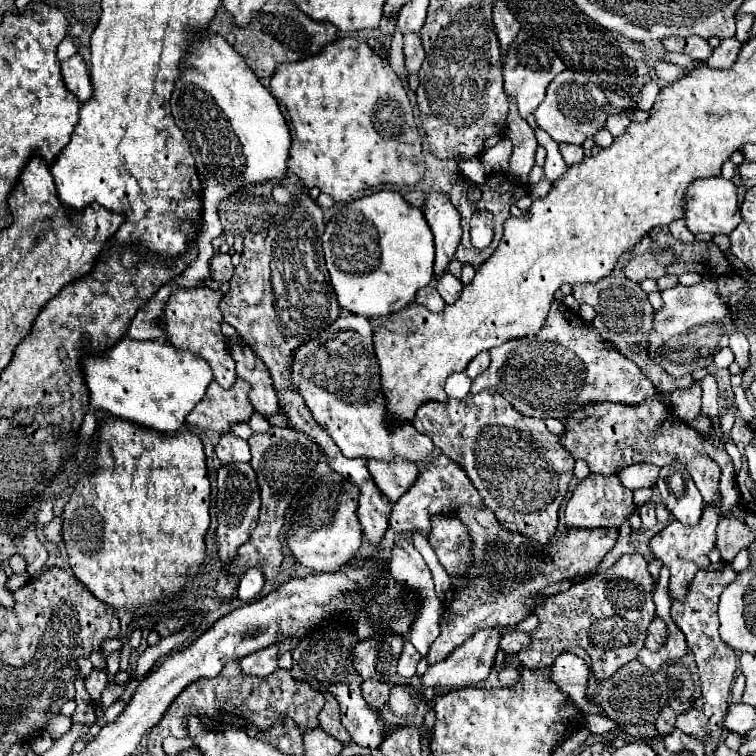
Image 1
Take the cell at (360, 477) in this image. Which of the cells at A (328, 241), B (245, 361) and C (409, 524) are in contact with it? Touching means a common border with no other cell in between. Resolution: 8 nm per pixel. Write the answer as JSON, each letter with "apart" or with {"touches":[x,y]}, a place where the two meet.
{"A":{"touches":[331,282]},"B":{"touches":[268,372]},"C":{"touches":[389,514]}}

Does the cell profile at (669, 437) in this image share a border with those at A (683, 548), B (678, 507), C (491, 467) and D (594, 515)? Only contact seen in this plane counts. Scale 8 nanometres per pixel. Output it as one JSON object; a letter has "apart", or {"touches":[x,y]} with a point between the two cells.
{"A":{"touches":[712,503]},"B":{"touches":[689,475]},"C":{"touches":[565,449]},"D":{"touches":[604,473]}}

